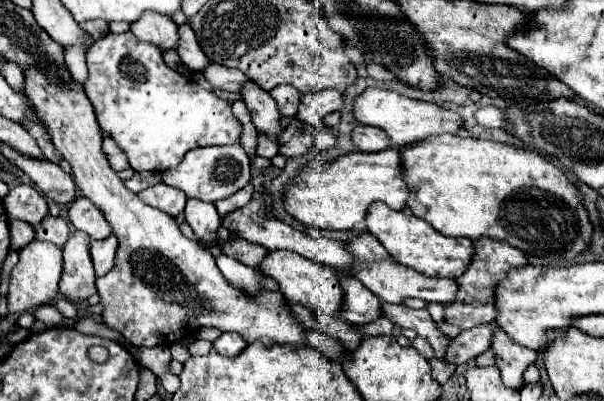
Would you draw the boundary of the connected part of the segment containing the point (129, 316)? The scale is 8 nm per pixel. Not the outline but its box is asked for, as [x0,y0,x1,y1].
[23,67,307,347]

